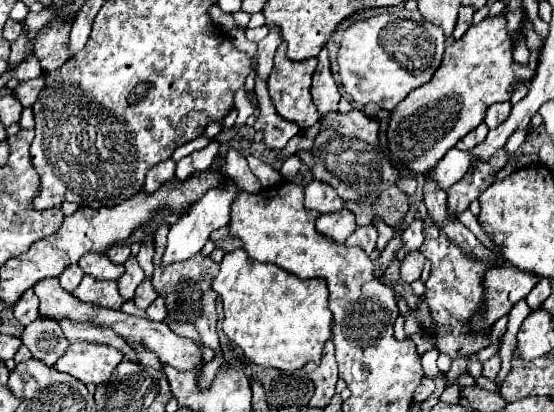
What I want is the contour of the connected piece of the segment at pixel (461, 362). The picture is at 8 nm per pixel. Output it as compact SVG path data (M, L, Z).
M467 355L467 357L457 357L457 359L453 359L453 363L451 363L451 369L447 371L447 383L453 383L459 375L463 375L463 373L467 373L469 369L467 369L467 363L469 363L469 357L471 355Z

